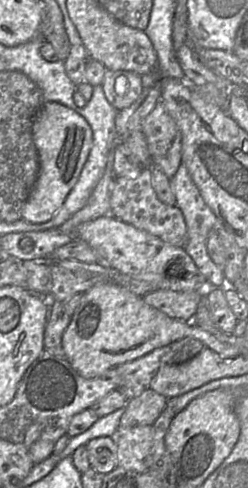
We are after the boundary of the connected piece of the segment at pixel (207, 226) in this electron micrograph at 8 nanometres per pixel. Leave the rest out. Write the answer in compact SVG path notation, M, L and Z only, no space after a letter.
M181 163L176 174L169 179L170 187L175 195L177 206L183 216L187 227L188 239L185 245L186 252L195 262L199 274L203 277L207 286L225 287L225 276L221 270L211 259L207 251L207 237L209 232L214 230L219 223L219 219L213 211L205 203L198 187L193 182L189 171L184 163Z

